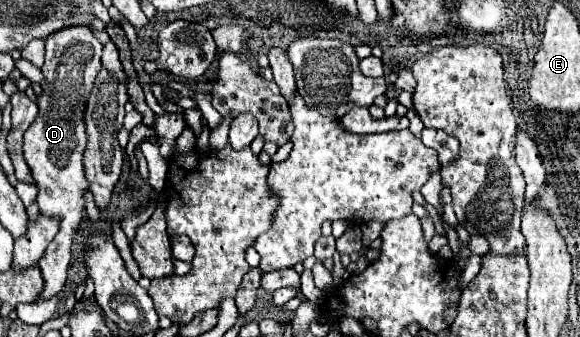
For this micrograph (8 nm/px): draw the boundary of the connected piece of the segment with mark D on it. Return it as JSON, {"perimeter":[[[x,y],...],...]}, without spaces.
{"perimeter":[[[71,25],[71,27],[55,31],[55,35],[49,35],[45,39],[45,63],[41,67],[41,71],[45,73],[45,81],[41,85],[43,93],[37,97],[37,105],[39,105],[41,115],[25,131],[25,145],[23,145],[25,159],[29,161],[31,167],[35,167],[35,181],[37,181],[37,189],[39,189],[37,205],[39,205],[41,215],[61,219],[59,233],[49,243],[41,261],[39,261],[39,269],[43,273],[45,283],[47,283],[47,287],[43,289],[43,299],[49,299],[55,293],[59,293],[63,289],[65,281],[67,281],[67,269],[71,265],[71,243],[73,243],[73,235],[77,233],[77,227],[81,223],[81,211],[85,207],[83,191],[89,185],[87,185],[87,179],[83,175],[83,161],[81,161],[83,159],[83,147],[85,147],[85,141],[87,141],[85,127],[83,127],[83,105],[85,105],[87,95],[93,87],[95,75],[101,67],[101,51],[103,51],[103,45],[93,35],[91,25]]]}

